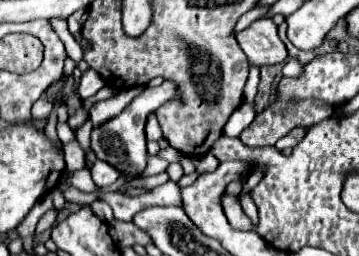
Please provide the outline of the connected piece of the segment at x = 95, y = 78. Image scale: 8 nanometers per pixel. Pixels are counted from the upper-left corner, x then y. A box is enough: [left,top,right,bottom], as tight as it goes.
[78,70,106,100]

